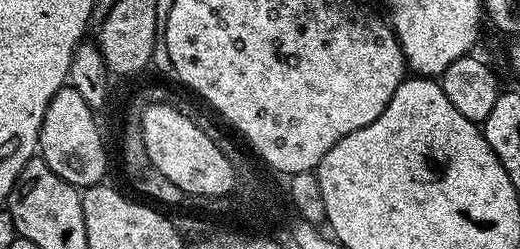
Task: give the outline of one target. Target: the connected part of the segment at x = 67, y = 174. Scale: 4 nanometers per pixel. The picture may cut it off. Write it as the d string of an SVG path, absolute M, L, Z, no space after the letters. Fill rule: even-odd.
M68 84L51 96L51 104L45 109L45 119L37 137L40 161L51 168L55 176L76 188L92 188L104 179L101 177L105 174L105 142L101 139L97 118L87 100Z

